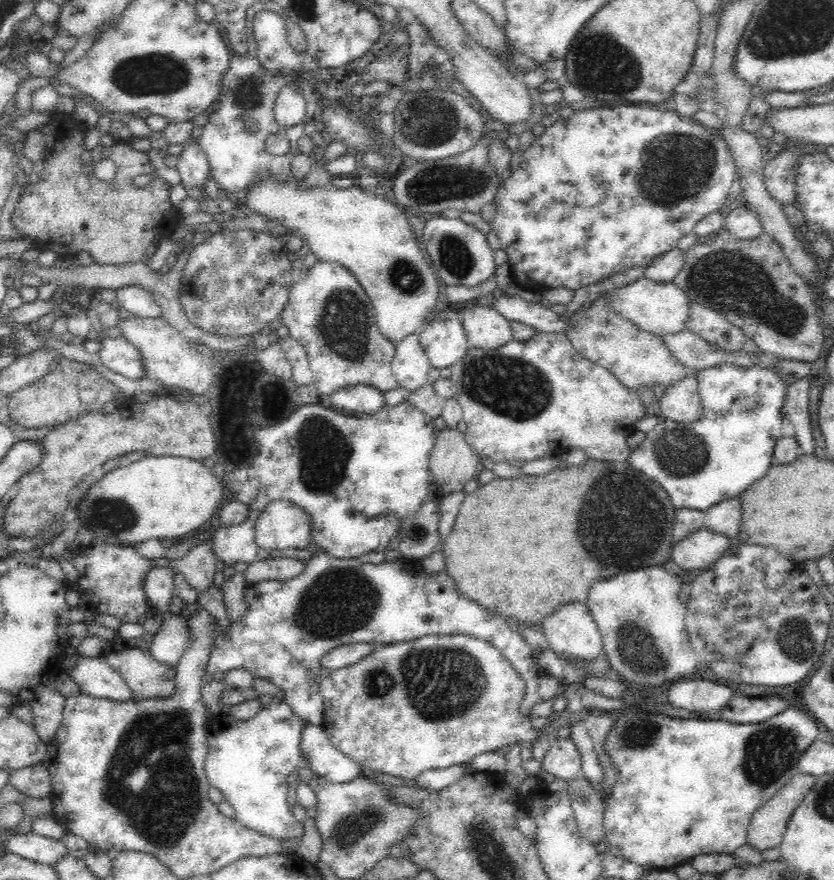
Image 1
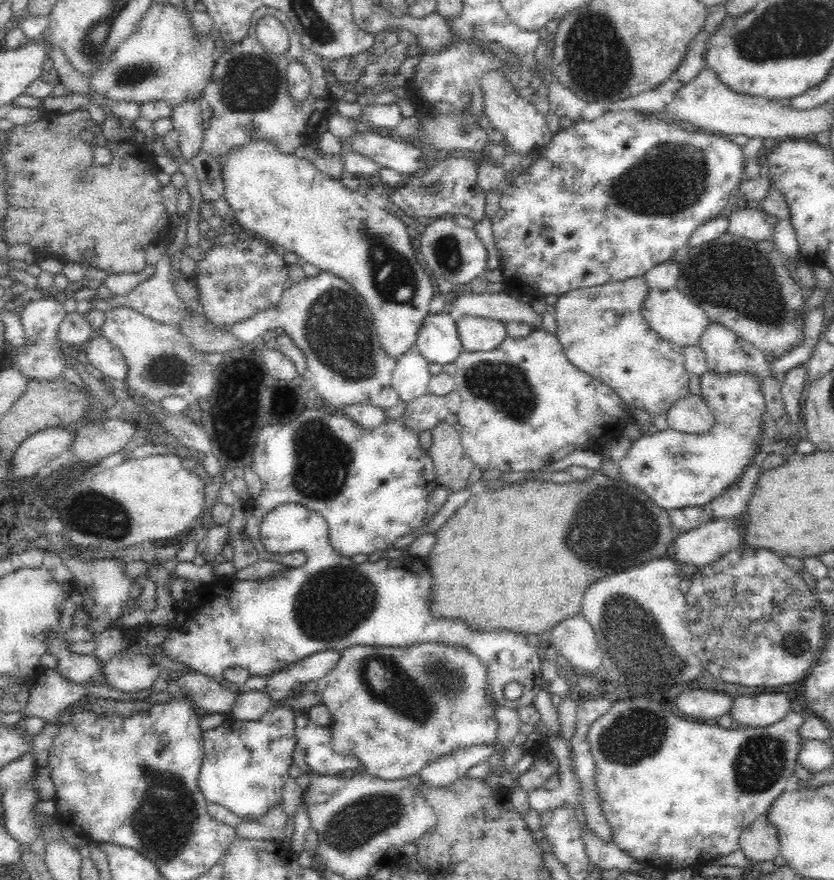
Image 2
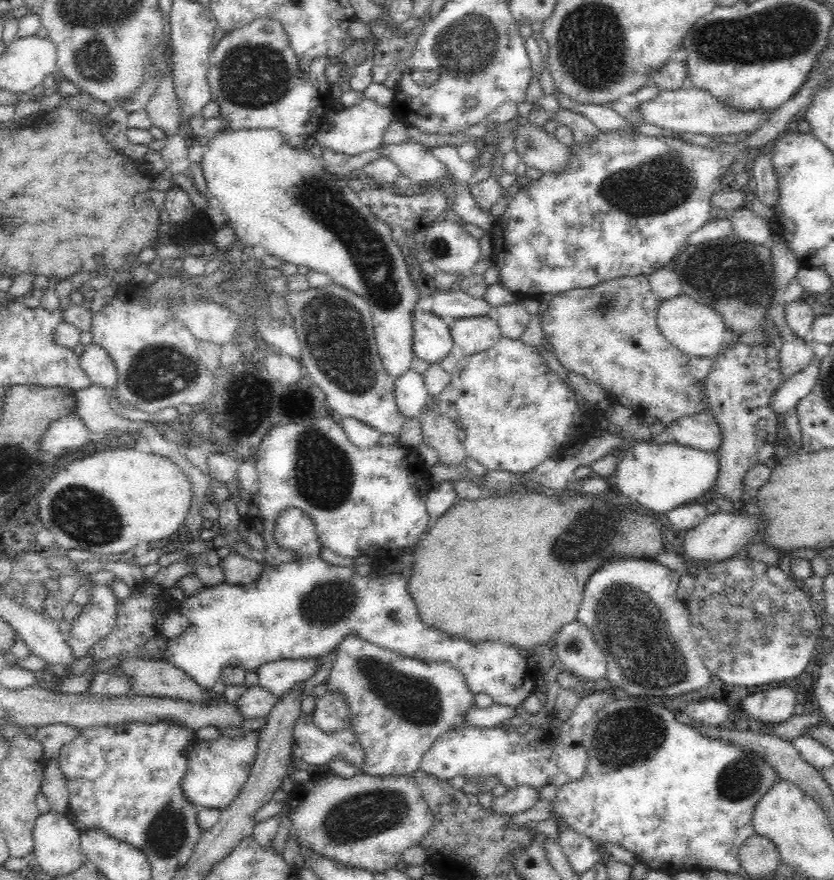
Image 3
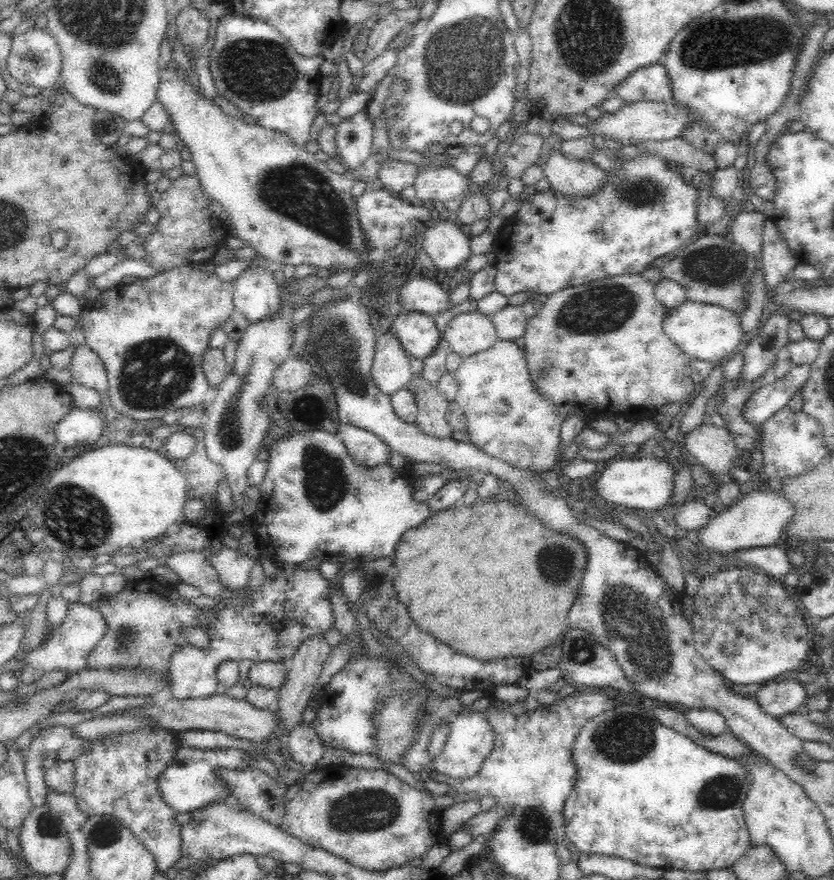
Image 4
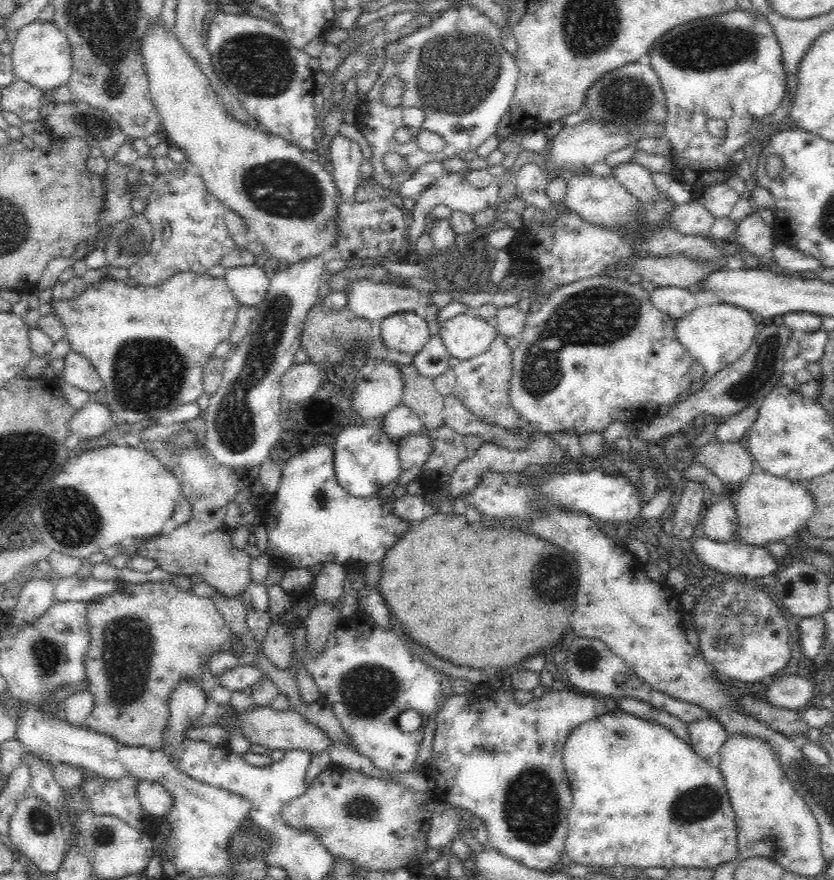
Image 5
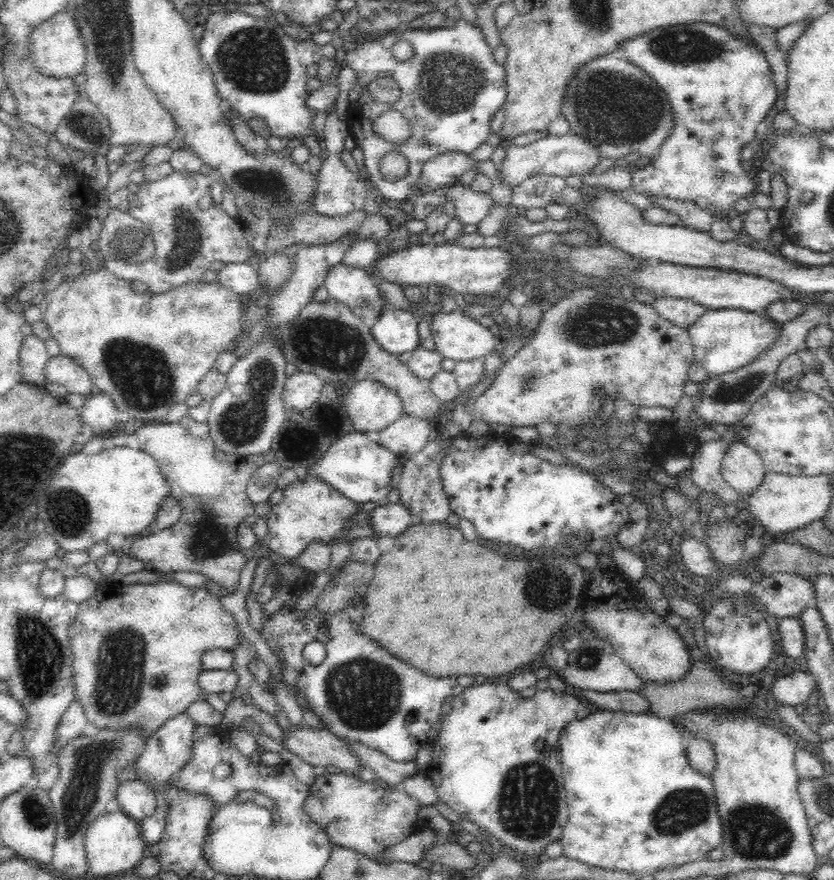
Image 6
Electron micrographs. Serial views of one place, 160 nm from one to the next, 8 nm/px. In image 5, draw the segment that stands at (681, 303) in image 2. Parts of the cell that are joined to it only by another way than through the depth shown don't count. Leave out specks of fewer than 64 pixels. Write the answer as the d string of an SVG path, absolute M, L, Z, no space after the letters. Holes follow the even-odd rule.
M717 303L704 307L698 305L692 312L676 320L676 332L684 348L704 367L702 377L708 381L750 348L762 323L760 318L746 309L731 304Z

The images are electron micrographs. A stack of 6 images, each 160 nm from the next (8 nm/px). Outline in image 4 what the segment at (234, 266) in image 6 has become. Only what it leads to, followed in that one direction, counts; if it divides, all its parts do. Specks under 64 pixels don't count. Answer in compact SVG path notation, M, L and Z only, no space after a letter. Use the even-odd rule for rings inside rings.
M248 265L232 283L233 304L247 318L248 324L278 312L280 297L273 272Z

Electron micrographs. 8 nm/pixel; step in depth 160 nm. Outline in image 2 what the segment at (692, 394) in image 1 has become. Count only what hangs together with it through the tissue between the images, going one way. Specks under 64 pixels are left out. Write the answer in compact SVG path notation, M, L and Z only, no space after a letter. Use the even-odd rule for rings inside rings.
M690 394L667 410L667 422L672 431L701 435L713 428L715 417L705 401Z

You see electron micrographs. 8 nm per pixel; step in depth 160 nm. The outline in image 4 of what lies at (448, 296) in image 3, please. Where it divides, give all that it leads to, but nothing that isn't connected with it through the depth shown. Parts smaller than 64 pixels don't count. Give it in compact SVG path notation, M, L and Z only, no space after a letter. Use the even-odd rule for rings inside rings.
M426 278L408 280L400 288L400 306L404 310L418 310L424 314L438 314L451 307L444 290Z

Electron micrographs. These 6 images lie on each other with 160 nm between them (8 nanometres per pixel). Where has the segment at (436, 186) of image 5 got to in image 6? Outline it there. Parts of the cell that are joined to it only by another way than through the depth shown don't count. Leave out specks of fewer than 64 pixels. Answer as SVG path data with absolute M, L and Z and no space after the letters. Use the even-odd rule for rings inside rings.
M456 182L446 193L446 200L454 203L457 219L464 225L478 226L493 205L490 193L479 193L472 187Z

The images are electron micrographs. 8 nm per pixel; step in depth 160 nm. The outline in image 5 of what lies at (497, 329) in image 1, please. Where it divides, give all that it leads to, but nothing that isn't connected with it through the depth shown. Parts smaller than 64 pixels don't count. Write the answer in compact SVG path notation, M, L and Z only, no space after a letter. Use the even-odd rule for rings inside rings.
M465 311L441 322L439 335L450 356L463 361L486 352L498 331L494 323Z

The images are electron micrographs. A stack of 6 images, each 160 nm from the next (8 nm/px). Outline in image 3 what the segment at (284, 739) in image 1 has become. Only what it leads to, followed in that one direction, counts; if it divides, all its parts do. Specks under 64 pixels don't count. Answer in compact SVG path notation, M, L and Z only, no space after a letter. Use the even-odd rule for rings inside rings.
M252 731L242 739L222 736L213 741L200 741L185 749L188 762L180 780L180 789L186 801L206 808L224 809L228 806L250 776L256 756L257 732Z

